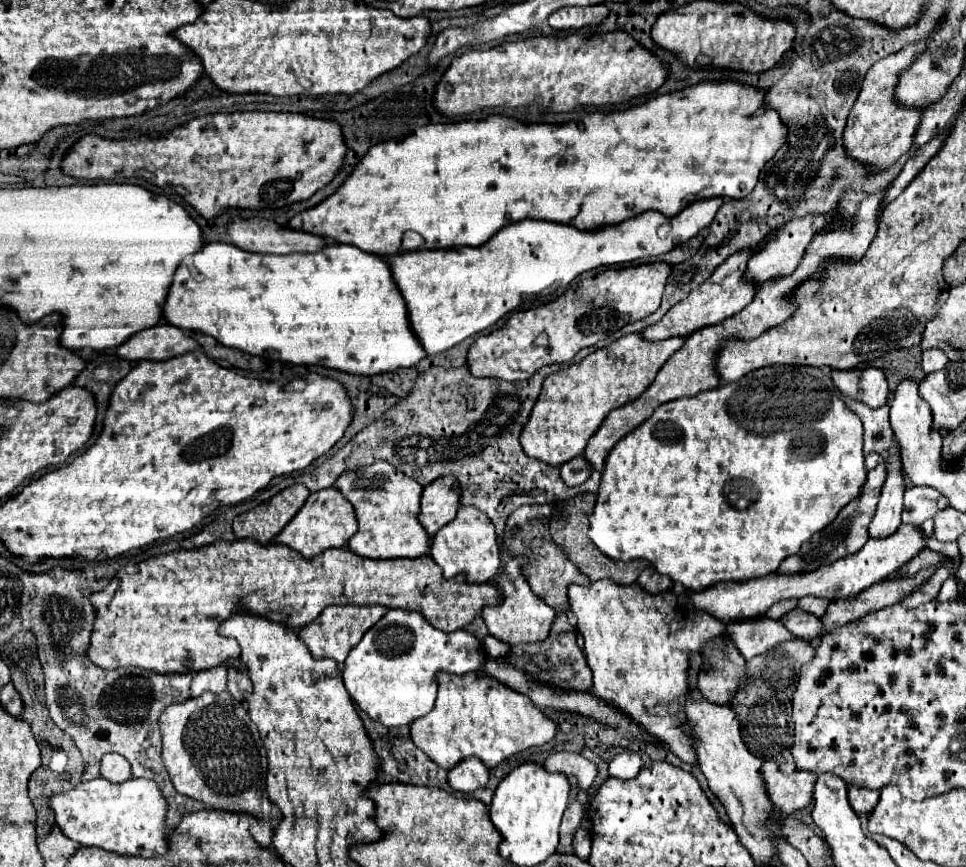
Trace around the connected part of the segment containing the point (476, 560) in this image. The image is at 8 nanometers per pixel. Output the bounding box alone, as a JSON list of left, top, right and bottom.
[430,507,500,583]

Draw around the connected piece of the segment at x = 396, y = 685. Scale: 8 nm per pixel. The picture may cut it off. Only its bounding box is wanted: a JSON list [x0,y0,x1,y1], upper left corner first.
[342,611,484,727]

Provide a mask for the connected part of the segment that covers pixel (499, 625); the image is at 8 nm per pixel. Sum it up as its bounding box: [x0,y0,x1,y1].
[482,555,556,645]

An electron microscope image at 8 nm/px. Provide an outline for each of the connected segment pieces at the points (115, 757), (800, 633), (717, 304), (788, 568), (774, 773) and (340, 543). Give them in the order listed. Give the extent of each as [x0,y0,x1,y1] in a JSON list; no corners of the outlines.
[[100,753,132,783],[782,609,824,641],[642,239,766,341],[776,459,886,575],[762,761,816,817],[274,487,358,557]]

